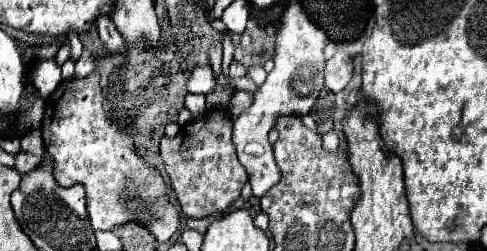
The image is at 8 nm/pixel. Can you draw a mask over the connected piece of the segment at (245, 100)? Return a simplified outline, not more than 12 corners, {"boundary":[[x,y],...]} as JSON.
{"boundary":[[237,91],[229,115],[237,119],[253,101],[253,93]]}

